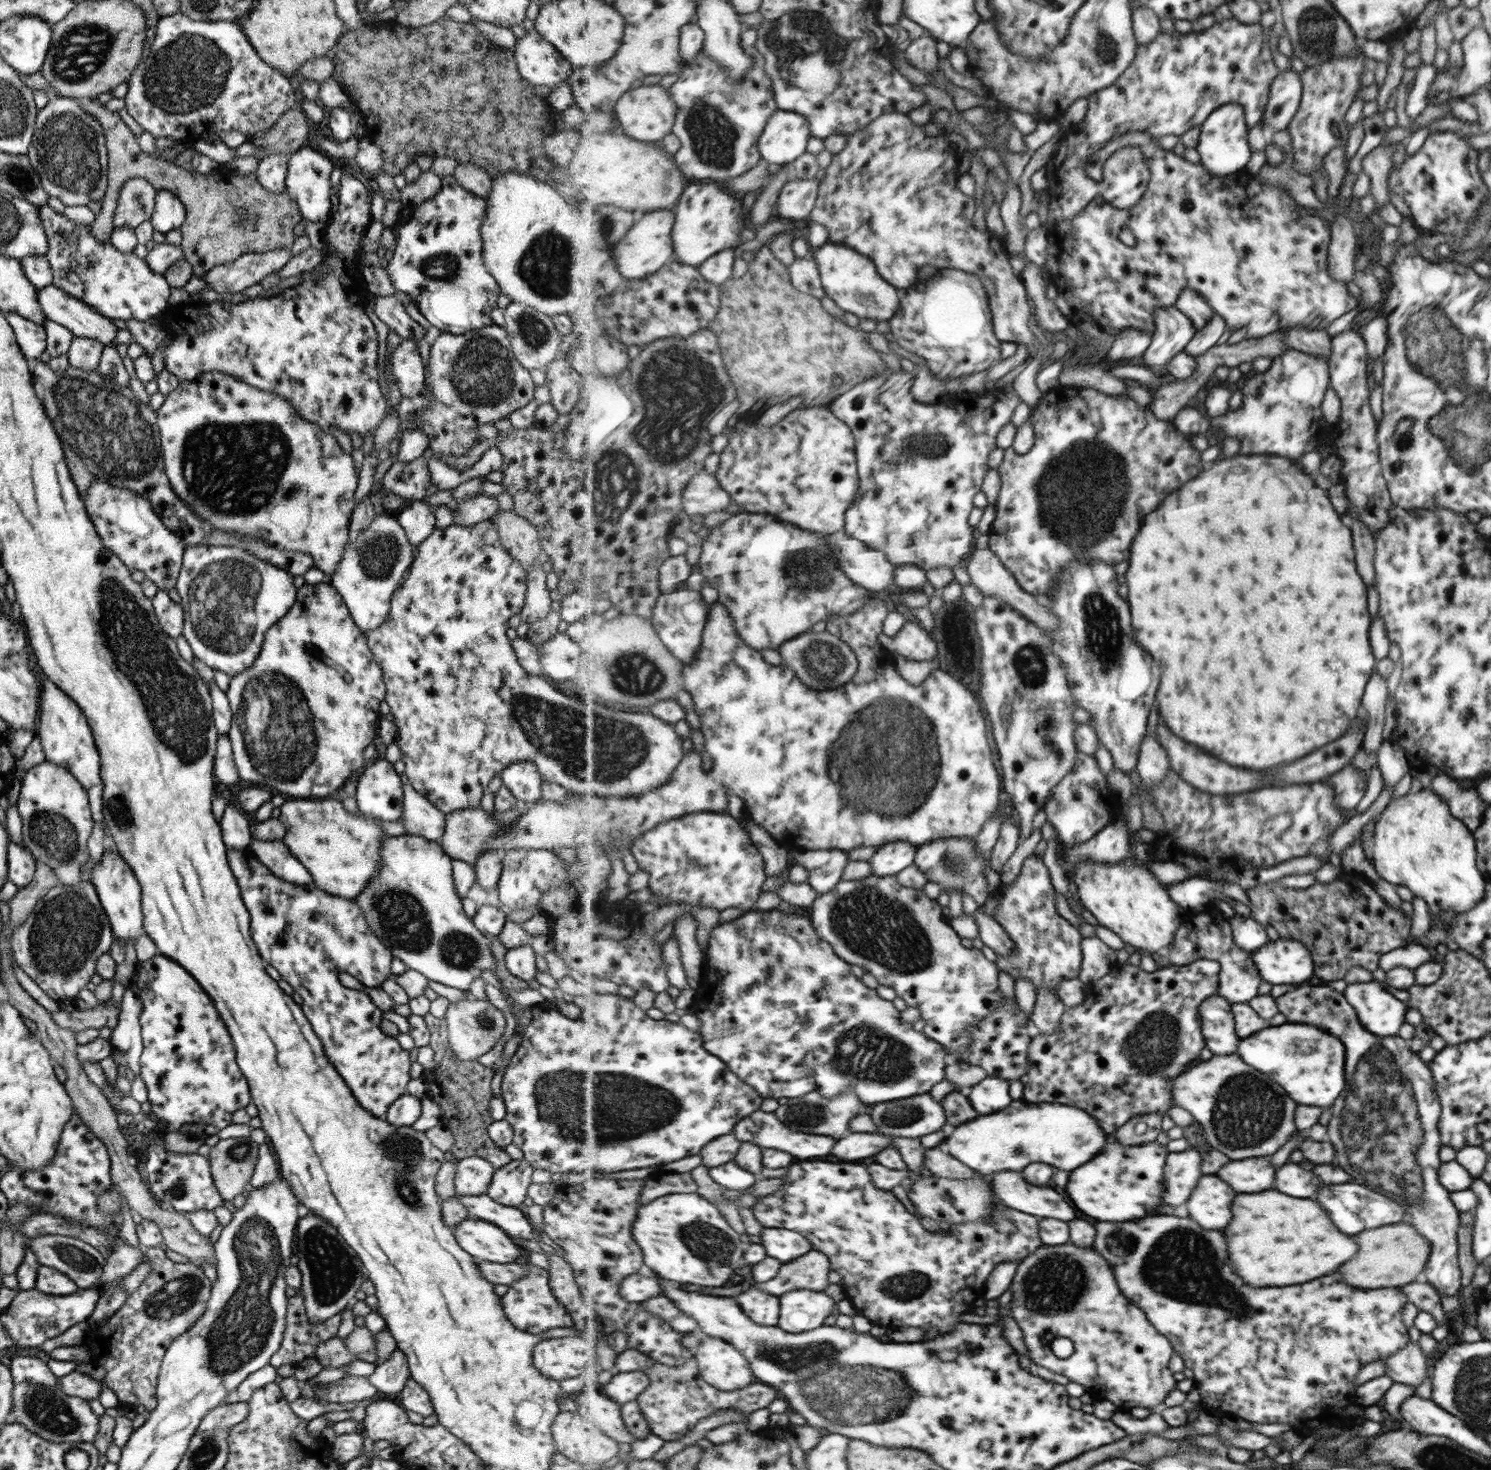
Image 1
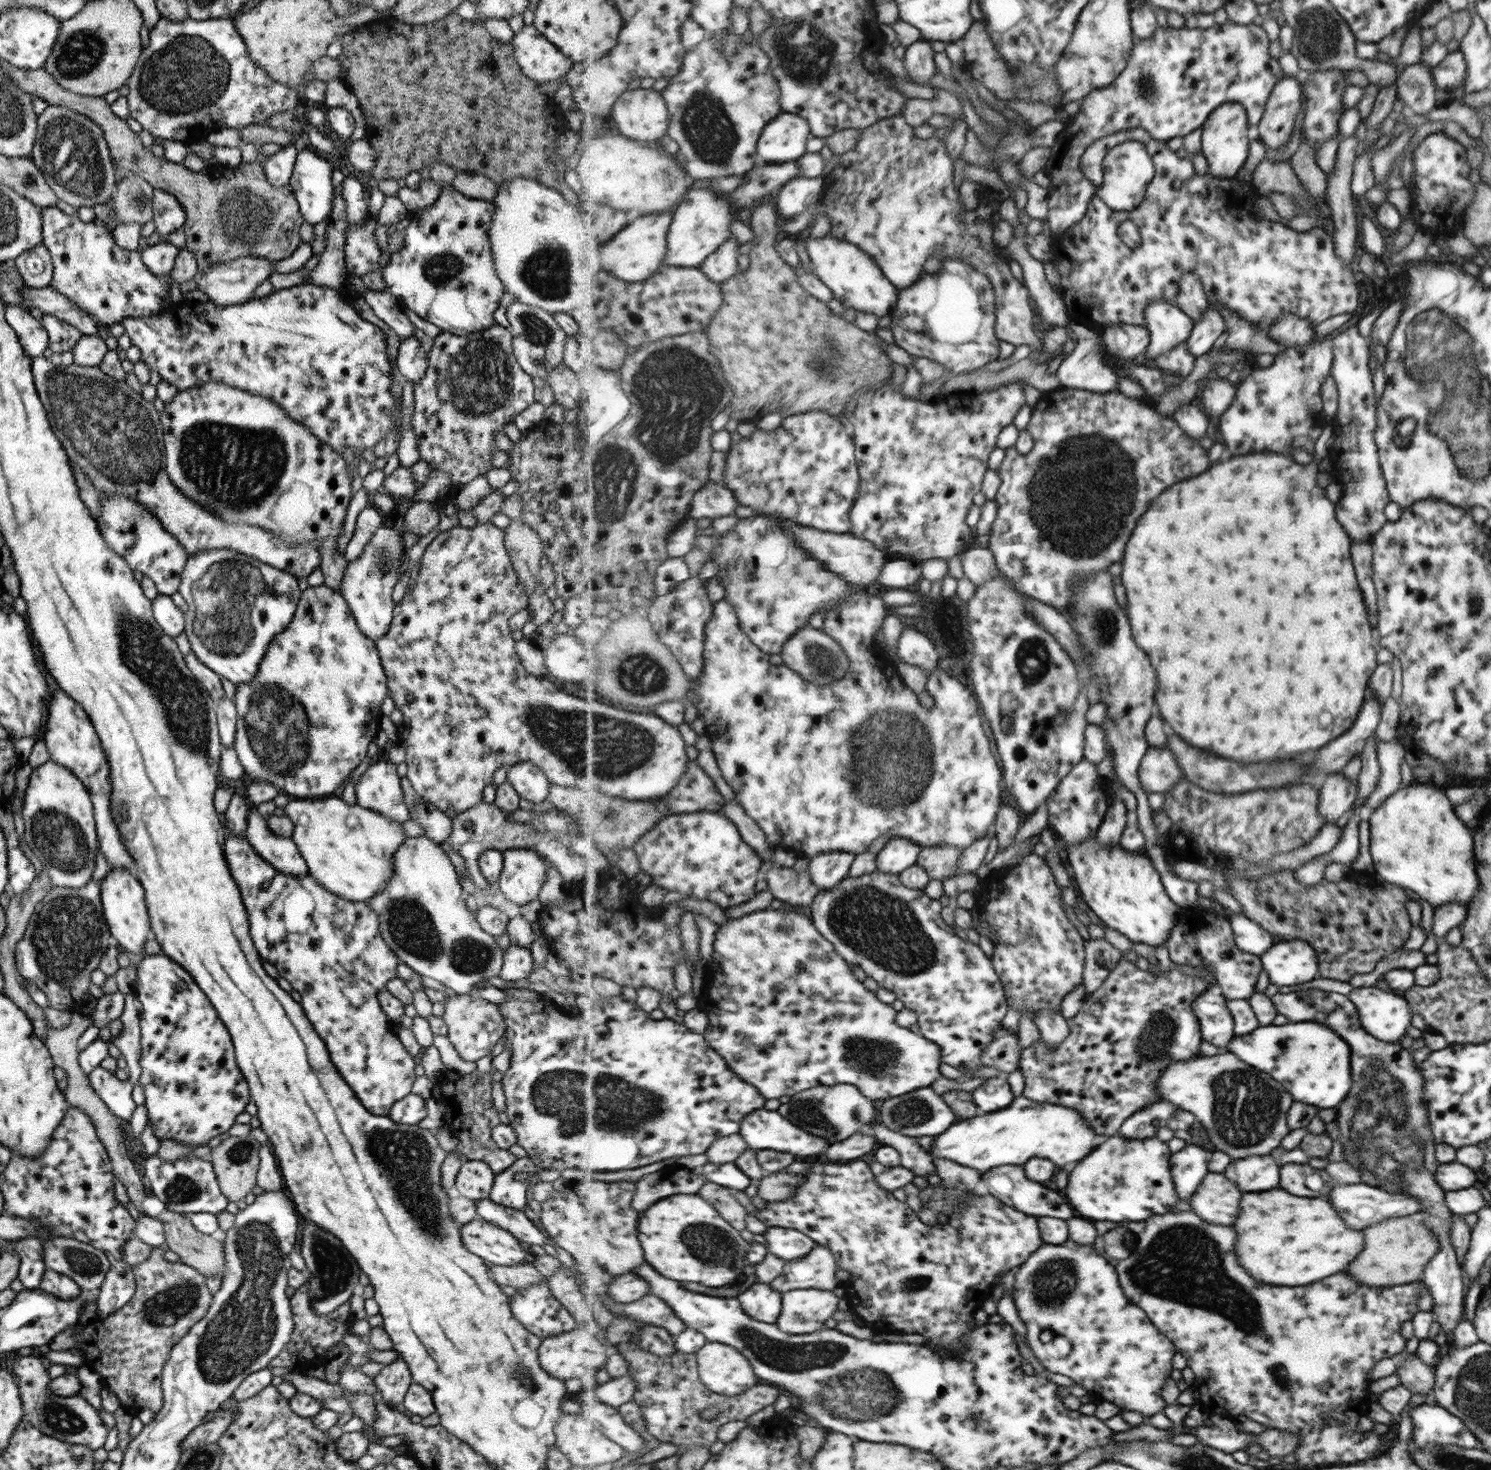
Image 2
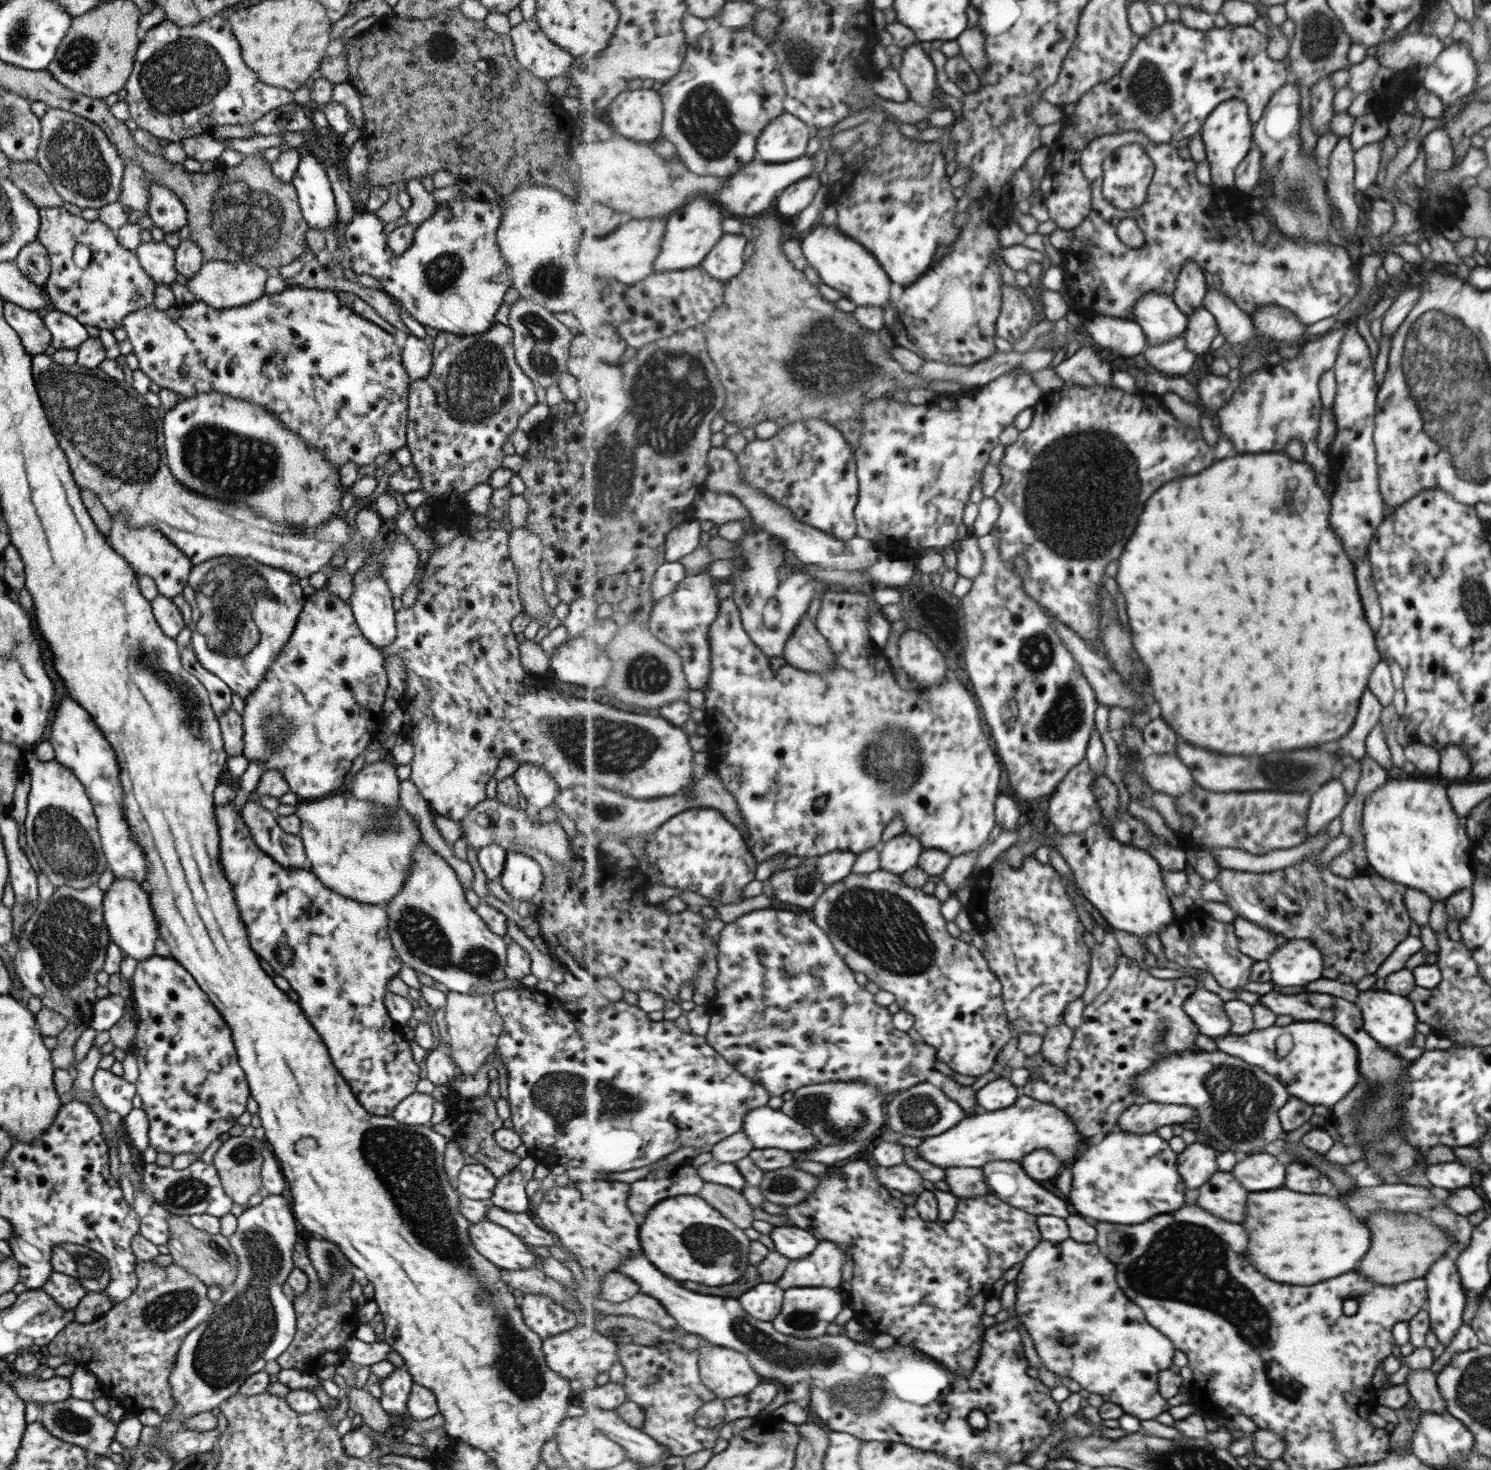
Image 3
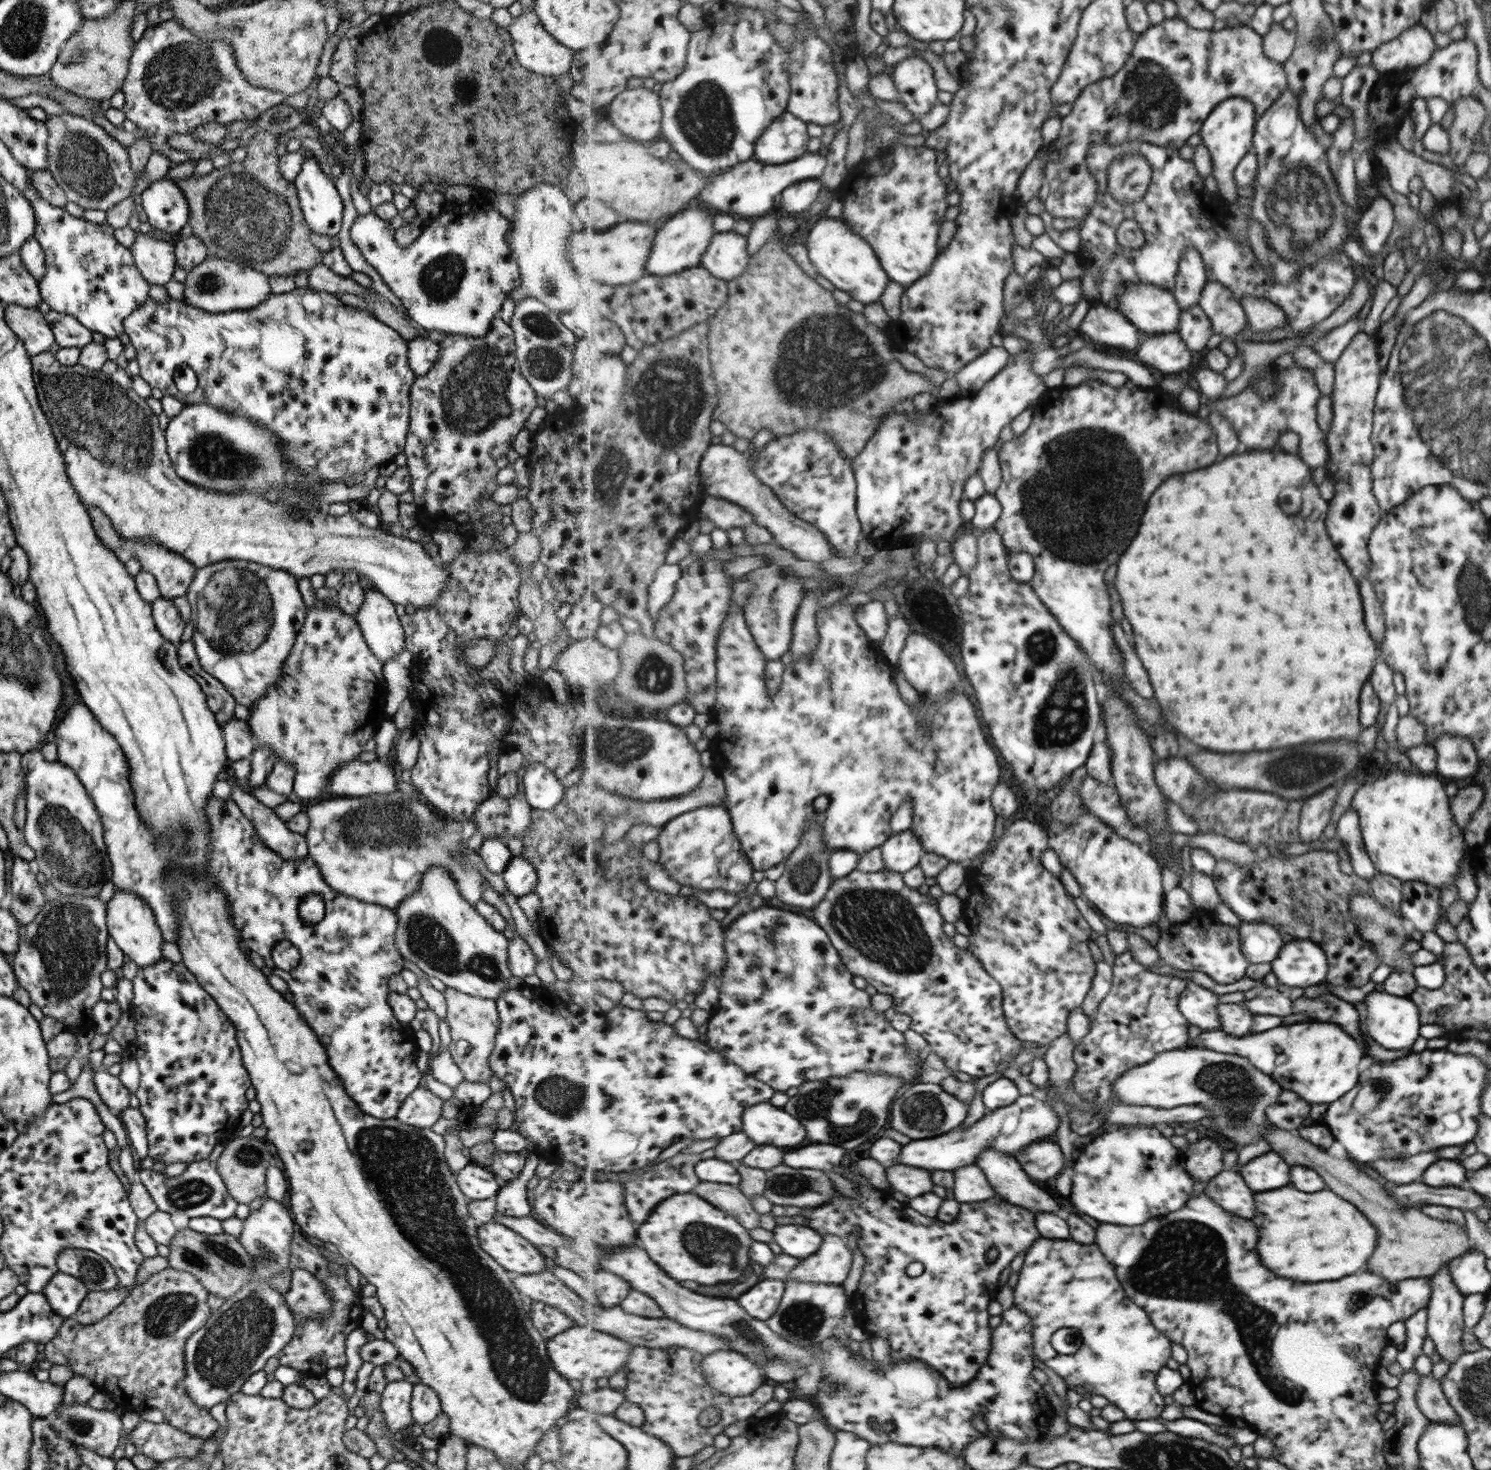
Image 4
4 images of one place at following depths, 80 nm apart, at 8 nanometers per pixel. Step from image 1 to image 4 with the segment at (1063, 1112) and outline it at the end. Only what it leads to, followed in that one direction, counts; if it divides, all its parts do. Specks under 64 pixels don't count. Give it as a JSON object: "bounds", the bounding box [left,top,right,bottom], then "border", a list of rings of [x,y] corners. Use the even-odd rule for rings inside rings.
{"bounds":[897,1095,1061,1172],"border":[[[1020,1095],[1011,1106],[985,1114],[966,1129],[957,1127],[940,1137],[911,1140],[902,1146],[901,1160],[897,1164],[929,1172],[937,1170],[955,1172],[963,1167],[975,1165],[982,1152],[988,1148],[1015,1155],[1036,1140],[1046,1138],[1057,1140],[1059,1124],[1061,1124],[1059,1114],[1045,1104],[1038,1095]]]}

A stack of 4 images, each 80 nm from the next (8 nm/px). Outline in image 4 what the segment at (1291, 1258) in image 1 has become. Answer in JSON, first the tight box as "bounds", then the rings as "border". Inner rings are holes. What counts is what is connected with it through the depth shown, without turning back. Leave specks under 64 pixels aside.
{"bounds":[1251,1186,1375,1282],"border":[[[1283,1186],[1281,1190],[1253,1194],[1253,1204],[1255,1204],[1255,1216],[1251,1218],[1251,1222],[1253,1226],[1257,1226],[1257,1230],[1261,1230],[1257,1252],[1261,1254],[1261,1262],[1265,1262],[1265,1266],[1269,1266],[1269,1270],[1279,1278],[1291,1278],[1299,1282],[1337,1280],[1363,1268],[1369,1254],[1375,1248],[1373,1226],[1365,1220],[1365,1216],[1359,1210],[1355,1210],[1355,1206],[1341,1200],[1331,1190],[1319,1190],[1307,1194]]]}

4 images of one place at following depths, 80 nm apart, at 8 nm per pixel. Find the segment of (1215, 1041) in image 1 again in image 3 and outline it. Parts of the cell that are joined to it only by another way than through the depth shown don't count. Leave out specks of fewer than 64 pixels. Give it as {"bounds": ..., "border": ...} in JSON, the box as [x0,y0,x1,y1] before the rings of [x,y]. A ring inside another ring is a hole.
{"bounds":[1184,986,1232,1040],"border":[[[1199,986],[1184,1009],[1199,1025],[1200,1033],[1215,1040],[1231,1033],[1232,1022],[1225,1010],[1225,1003],[1219,994]]]}

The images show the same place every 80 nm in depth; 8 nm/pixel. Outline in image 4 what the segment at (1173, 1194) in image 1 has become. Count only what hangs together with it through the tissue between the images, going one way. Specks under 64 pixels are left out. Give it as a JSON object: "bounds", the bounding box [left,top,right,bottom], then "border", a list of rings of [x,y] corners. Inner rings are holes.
{"bounds":[1185,1138,1227,1182],"border":[[[1209,1138],[1197,1140],[1185,1152],[1189,1175],[1197,1182],[1208,1182],[1227,1170],[1223,1164],[1223,1148]]]}

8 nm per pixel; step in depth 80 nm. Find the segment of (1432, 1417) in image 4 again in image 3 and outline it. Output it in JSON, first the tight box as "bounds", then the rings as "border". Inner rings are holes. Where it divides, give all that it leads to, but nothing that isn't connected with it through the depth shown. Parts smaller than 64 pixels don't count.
{"bounds":[1403,1369,1447,1413],"border":[[[1409,1369],[1403,1382],[1415,1401],[1415,1408],[1430,1413],[1447,1413],[1445,1401],[1438,1393],[1436,1373],[1429,1369]]]}

